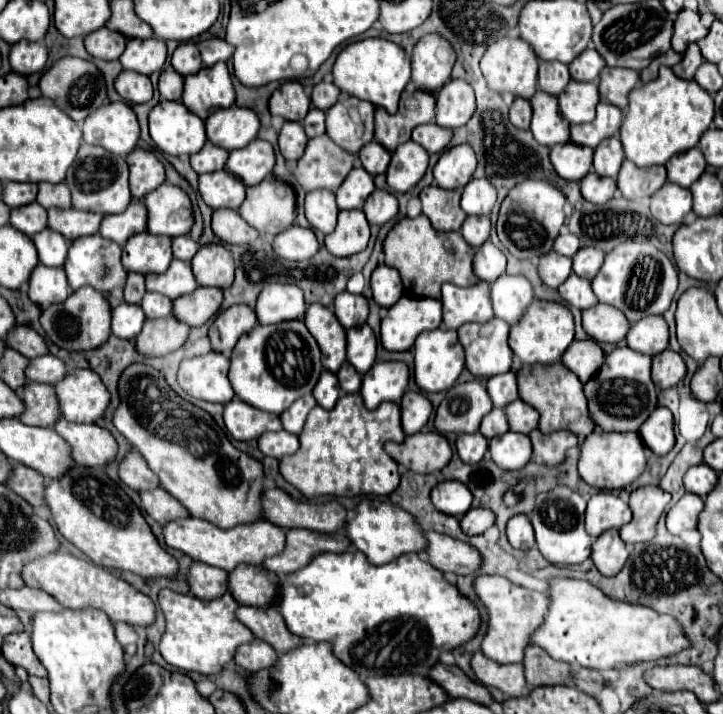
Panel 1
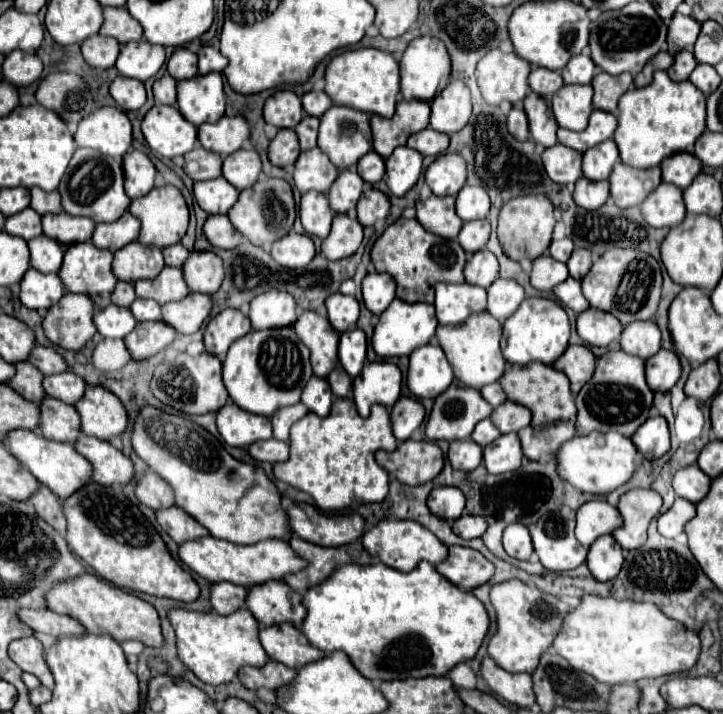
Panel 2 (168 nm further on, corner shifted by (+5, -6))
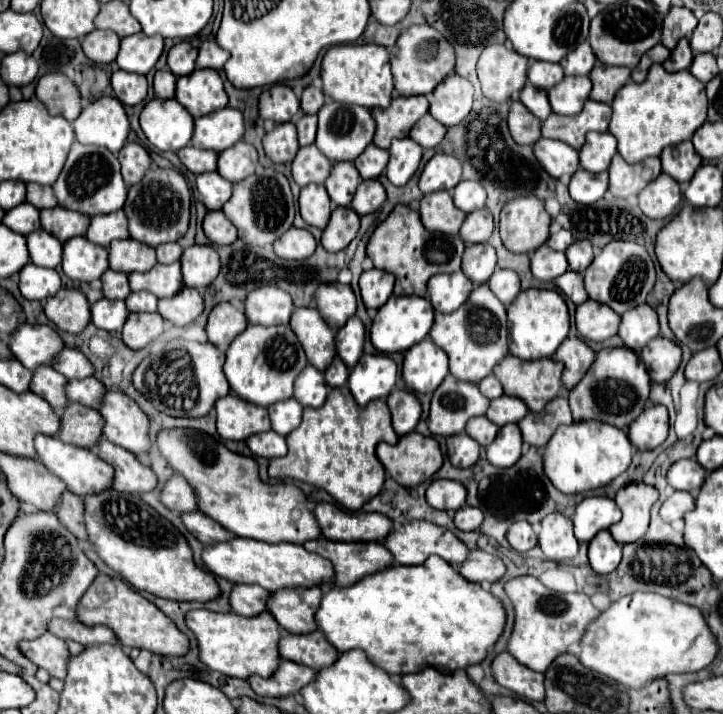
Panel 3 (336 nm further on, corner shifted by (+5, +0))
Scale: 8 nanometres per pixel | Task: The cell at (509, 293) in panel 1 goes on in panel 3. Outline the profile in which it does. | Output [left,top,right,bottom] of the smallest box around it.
[489,268,521,306]

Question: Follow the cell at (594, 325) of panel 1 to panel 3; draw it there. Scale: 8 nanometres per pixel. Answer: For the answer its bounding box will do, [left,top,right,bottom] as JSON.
[575,300,621,342]

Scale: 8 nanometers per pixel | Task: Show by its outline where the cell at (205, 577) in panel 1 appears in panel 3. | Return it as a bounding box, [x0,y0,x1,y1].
[231,584,271,616]

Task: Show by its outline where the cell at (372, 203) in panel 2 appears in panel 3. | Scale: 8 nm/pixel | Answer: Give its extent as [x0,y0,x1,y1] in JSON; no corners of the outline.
[351,180,385,216]

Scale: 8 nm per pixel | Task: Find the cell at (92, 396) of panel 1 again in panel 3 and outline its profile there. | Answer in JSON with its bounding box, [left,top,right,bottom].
[99,390,151,456]

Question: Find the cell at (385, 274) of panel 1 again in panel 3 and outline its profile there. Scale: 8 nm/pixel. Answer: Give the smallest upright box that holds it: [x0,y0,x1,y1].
[359,270,393,308]

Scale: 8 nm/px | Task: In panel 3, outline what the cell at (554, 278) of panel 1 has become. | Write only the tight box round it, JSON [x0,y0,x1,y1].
[531,244,569,282]

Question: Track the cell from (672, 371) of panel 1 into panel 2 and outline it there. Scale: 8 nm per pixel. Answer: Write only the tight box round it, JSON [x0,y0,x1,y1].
[645,350,681,392]

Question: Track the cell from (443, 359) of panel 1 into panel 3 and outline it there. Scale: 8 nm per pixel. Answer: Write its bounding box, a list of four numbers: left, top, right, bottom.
[403,338,449,394]

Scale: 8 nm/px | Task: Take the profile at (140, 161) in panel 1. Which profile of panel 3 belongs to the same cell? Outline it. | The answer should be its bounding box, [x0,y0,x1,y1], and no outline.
[117,144,151,186]

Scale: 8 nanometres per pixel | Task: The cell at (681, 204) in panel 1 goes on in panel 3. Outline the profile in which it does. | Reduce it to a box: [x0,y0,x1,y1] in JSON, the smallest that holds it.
[639,172,681,218]

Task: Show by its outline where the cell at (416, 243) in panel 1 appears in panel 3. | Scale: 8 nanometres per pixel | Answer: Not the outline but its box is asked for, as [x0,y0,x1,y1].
[367,206,465,296]

